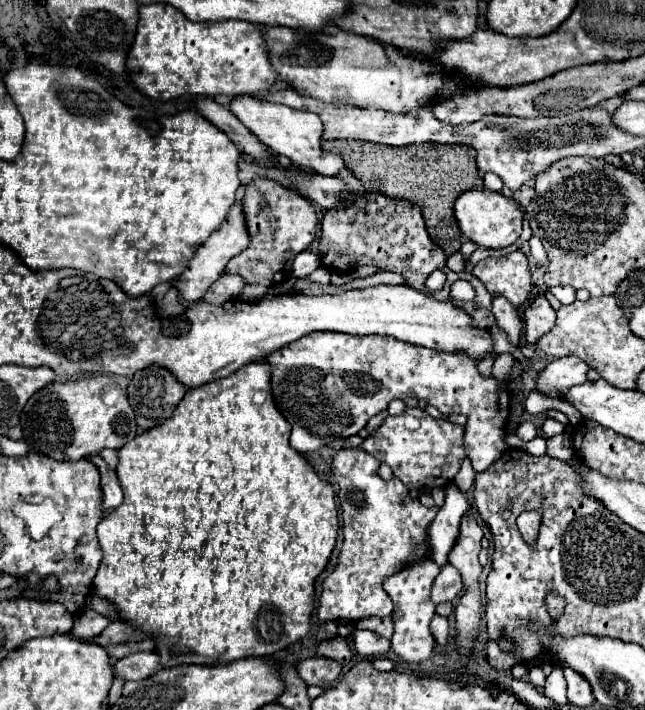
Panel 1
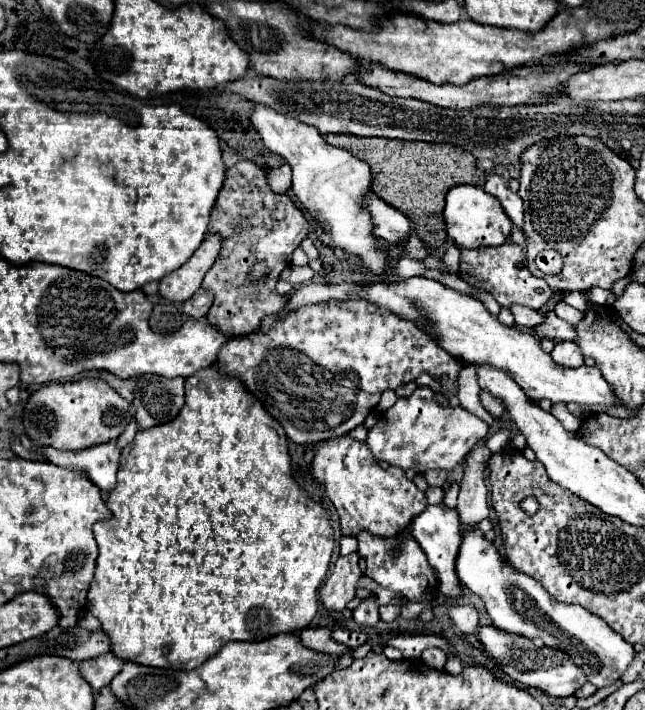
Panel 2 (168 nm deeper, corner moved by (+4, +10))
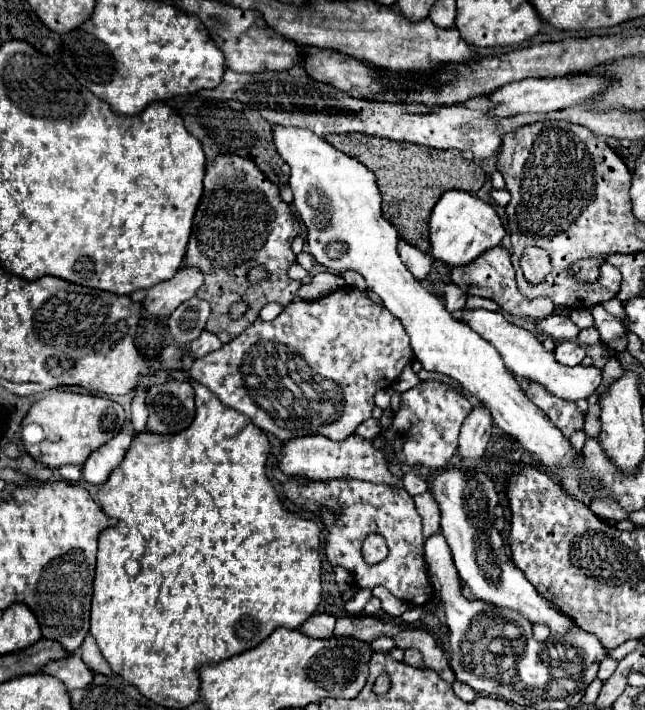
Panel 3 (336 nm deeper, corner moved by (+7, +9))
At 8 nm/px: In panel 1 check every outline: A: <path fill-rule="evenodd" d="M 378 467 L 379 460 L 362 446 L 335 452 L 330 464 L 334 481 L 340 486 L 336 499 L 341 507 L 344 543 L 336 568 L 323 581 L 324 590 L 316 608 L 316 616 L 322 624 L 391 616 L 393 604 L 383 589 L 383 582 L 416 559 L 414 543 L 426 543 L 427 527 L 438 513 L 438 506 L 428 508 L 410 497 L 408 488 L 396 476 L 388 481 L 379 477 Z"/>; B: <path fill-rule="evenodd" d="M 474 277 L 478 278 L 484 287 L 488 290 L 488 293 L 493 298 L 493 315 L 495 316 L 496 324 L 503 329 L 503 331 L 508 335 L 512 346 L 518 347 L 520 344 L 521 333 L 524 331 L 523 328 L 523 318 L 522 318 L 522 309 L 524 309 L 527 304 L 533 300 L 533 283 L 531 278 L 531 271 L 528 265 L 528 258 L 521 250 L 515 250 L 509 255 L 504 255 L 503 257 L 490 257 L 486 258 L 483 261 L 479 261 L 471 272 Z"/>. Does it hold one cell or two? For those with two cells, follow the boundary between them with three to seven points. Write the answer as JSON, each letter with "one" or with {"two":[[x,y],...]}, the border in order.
{"A":"one","B":{"two":[[492,297],[500,294],[520,309]]}}

